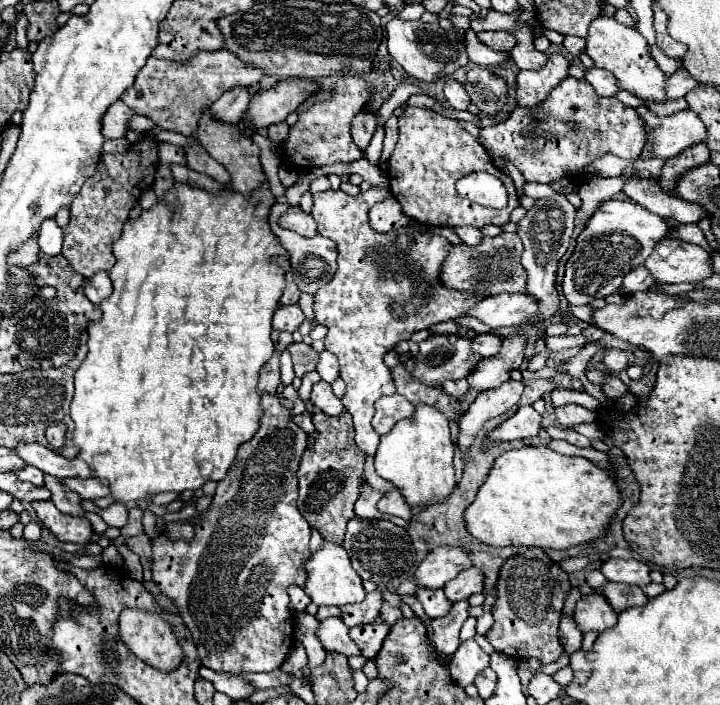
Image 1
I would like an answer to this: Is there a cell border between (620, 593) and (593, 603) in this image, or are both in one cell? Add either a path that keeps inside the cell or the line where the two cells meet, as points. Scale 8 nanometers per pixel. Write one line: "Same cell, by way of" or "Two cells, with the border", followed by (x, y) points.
Two cells, with the border (601, 591), (601, 593), (608, 599), (610, 606), (612, 606), (612, 608), (618, 613)

